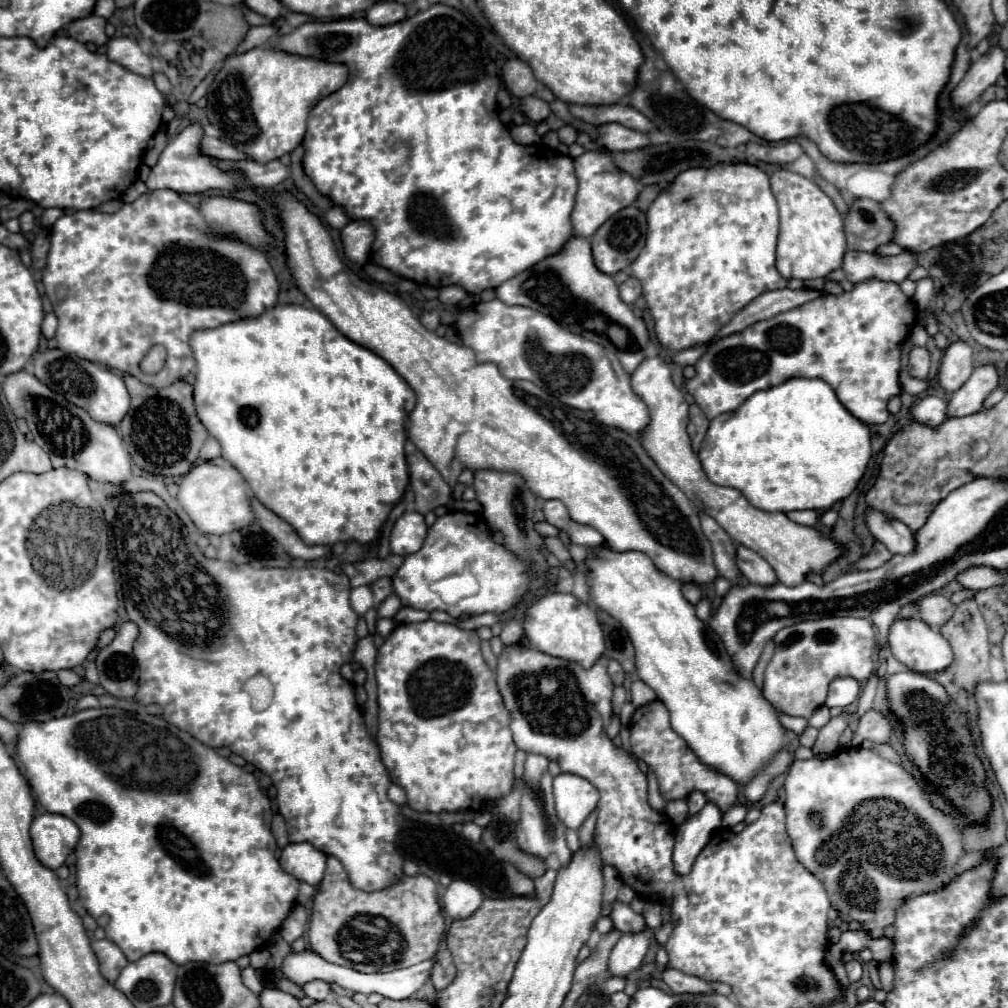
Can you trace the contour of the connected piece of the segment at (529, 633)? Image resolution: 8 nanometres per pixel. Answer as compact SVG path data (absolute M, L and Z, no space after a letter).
M549 593L541 599L537 599L531 607L523 613L523 629L525 637L531 641L531 645L547 655L569 659L573 663L579 663L581 667L589 669L597 659L605 653L605 639L603 629L597 621L595 607L579 601L575 595L569 593Z

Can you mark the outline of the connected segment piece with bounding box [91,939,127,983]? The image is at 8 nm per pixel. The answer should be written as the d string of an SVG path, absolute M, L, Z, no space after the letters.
M101 939L101 941L93 941L91 943L99 965L101 965L101 975L109 981L115 983L117 975L121 973L121 969L127 965L127 959L123 955L123 951L109 939Z

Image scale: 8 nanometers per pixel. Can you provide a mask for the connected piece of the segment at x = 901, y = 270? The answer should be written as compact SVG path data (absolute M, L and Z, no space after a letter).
M847 251L843 259L843 271L845 277L851 283L861 283L865 279L881 279L881 281L893 281L901 283L907 279L909 271L917 265L917 259L913 253L903 251L895 257L883 257L877 253L865 253L865 251Z

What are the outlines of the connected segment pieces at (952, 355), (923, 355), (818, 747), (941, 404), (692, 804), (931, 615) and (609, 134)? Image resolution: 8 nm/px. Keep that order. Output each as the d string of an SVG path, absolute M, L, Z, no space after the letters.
M955 341L945 349L939 367L939 385L947 391L959 391L973 373L973 351L967 343Z
M913 347L909 353L909 371L915 379L927 379L931 367L931 355L925 347Z
M839 715L833 717L825 727L819 729L817 743L811 747L813 755L819 759L825 759L825 755L833 755L833 751L839 751L839 737L847 727L847 717Z
M929 395L929 397L921 399L917 405L911 407L911 415L913 415L915 421L919 421L923 425L939 427L947 419L945 407L947 407L947 401L945 399Z
M693 791L687 797L687 803L689 803L689 815L695 815L705 805L705 795L701 791Z
M931 593L931 595L925 595L919 603L919 615L921 619L933 627L933 629L939 629L943 627L955 613L955 605L945 597L945 595L939 595L939 593Z
M605 123L597 127L597 141L609 151L635 151L649 145L645 133L627 129L621 123Z

